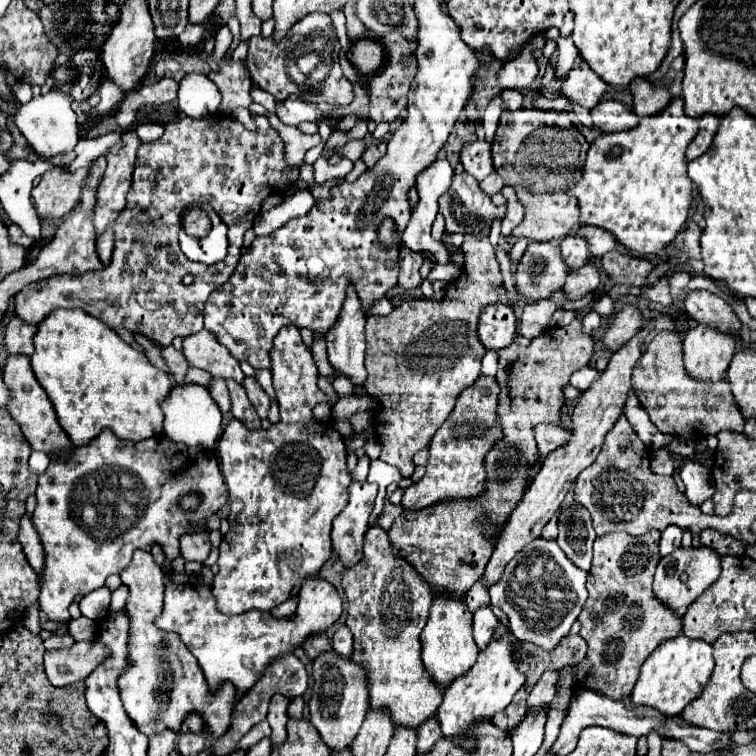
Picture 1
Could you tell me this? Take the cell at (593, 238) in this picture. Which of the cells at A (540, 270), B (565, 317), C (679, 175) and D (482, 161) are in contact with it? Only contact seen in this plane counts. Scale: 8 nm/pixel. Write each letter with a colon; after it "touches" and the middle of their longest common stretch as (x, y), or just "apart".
A: apart
B: apart
C: touches (603, 229)
D: apart

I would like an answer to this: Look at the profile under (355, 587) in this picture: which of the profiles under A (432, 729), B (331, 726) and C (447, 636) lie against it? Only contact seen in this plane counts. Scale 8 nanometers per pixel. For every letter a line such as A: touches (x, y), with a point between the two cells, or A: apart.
A: touches (425, 720)
B: touches (367, 677)
C: touches (420, 647)

